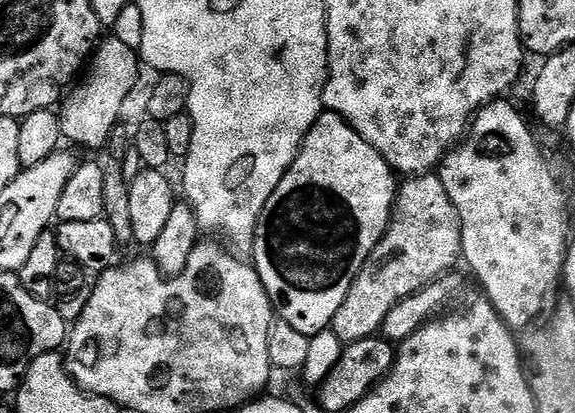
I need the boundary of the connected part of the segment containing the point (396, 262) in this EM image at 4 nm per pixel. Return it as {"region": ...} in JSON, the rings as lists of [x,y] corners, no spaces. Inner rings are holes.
{"region":[[[440,176],[411,177],[400,182],[389,229],[363,263],[343,307],[335,311],[331,332],[343,342],[362,341],[380,334],[387,311],[412,293],[444,277],[461,257],[461,220]]]}

